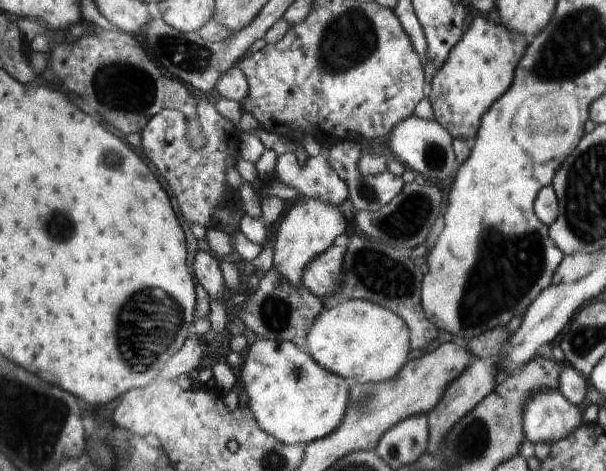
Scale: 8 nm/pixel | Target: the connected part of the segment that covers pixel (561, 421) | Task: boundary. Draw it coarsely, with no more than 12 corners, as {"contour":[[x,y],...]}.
{"contour":[[539,390],[523,404],[531,443],[567,438],[582,414],[561,392]]}

